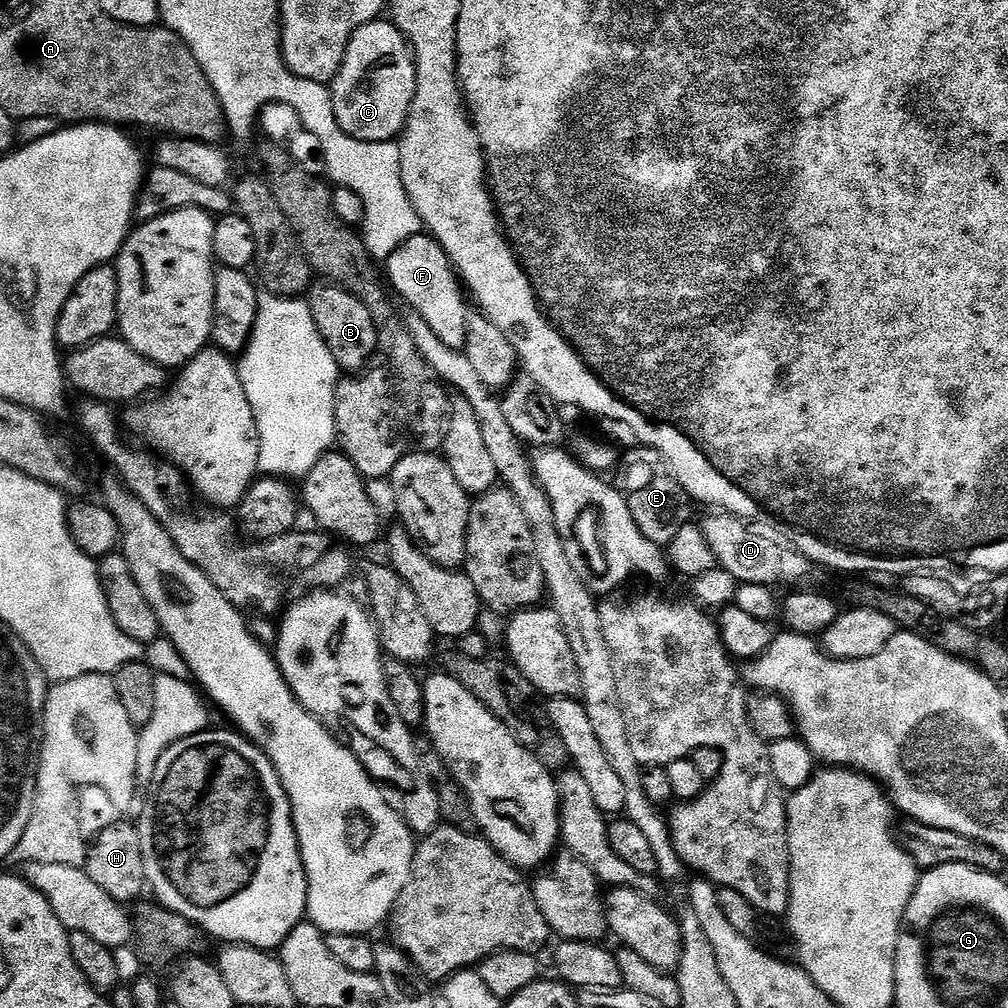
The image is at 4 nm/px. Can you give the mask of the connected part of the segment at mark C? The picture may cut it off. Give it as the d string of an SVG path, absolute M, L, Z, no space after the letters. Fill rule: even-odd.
M387 19L371 20L359 28L350 38L346 58L340 72L330 85L334 118L347 136L366 142L395 141L403 133L408 116L412 113L412 103L416 97L416 57L407 36Z

